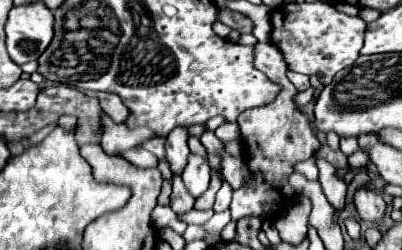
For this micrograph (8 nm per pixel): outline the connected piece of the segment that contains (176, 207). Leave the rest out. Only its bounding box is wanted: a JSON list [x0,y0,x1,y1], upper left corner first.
[171,177,195,215]

